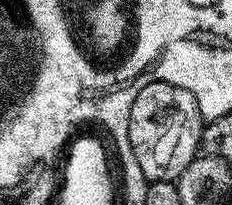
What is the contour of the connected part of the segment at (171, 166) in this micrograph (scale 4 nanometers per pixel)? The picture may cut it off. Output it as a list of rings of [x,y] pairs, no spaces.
[[[166,82],[147,84],[139,92],[139,96],[135,96],[135,104],[131,104],[129,117],[131,148],[143,168],[143,176],[149,182],[176,183],[177,177],[184,172],[187,164],[198,157],[202,149],[202,129],[203,119],[199,104],[195,104],[195,96],[187,92],[187,88],[179,88]]]

